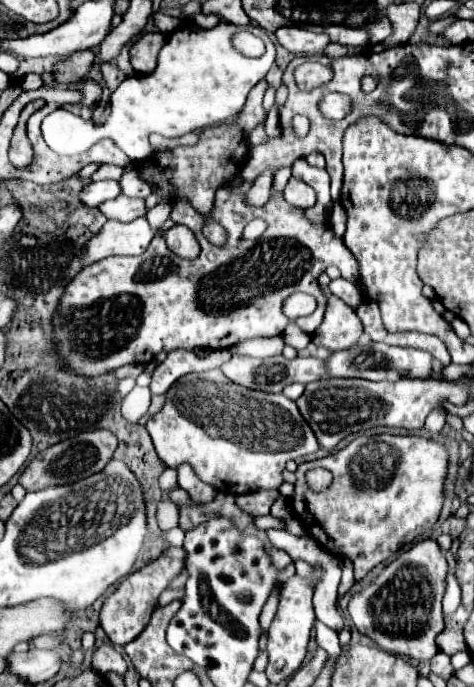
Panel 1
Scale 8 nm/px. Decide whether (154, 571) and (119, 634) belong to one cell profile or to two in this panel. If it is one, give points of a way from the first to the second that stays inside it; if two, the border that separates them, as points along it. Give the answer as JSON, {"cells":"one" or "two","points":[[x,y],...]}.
{"cells":"one","points":[[137,603],[131,620],[120,627]]}

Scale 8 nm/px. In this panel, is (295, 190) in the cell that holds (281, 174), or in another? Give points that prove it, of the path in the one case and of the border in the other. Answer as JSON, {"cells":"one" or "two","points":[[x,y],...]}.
{"cells":"two","points":[[282,193],[283,190],[286,188],[288,181],[291,179],[291,176]]}

